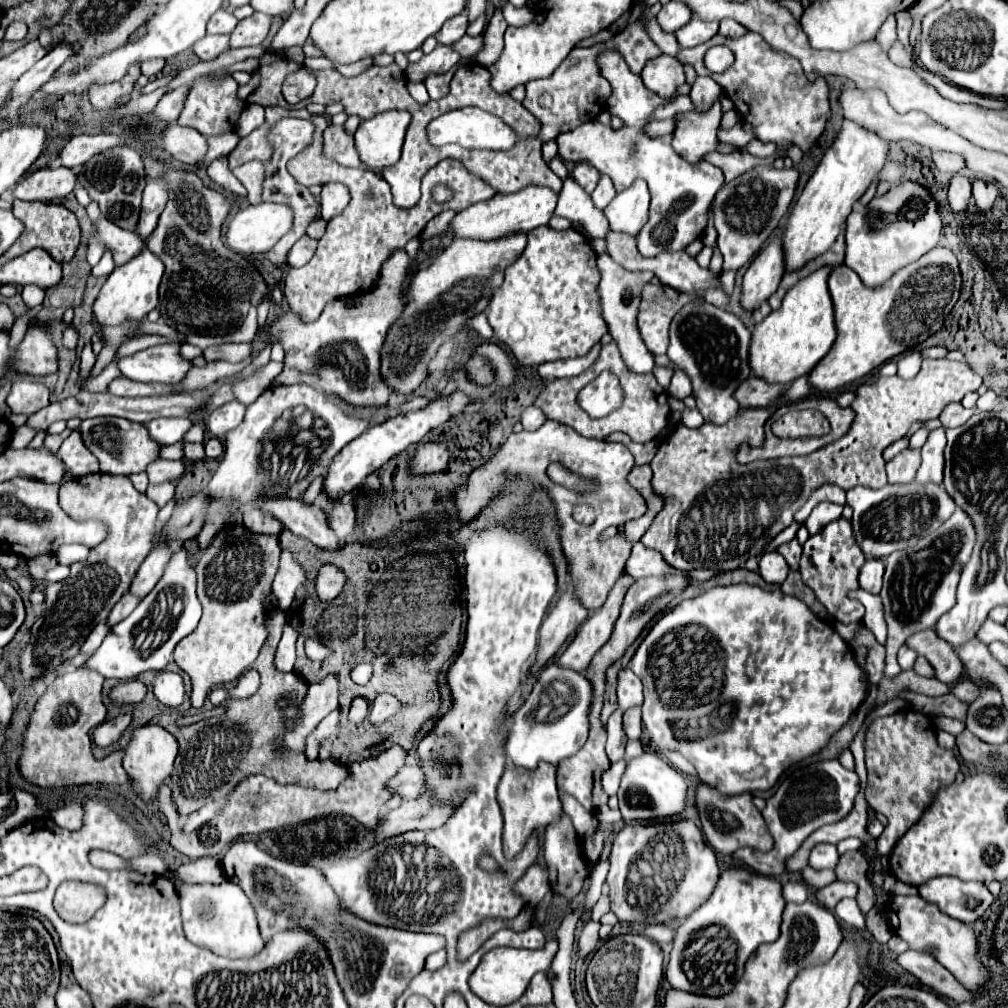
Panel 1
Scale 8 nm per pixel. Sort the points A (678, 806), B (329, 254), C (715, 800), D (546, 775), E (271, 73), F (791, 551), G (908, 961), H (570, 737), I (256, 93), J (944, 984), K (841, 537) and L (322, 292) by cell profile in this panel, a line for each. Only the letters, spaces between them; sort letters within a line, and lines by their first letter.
A
B L
C
D
E I
F
G J
H
K

